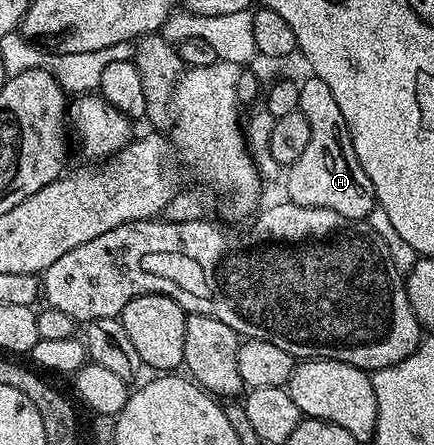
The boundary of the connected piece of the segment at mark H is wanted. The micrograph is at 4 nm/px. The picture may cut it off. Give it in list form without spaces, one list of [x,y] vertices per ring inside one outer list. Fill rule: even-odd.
[[[313,76],[301,79],[298,108],[304,112],[304,116],[308,116],[312,137],[308,139],[308,148],[304,148],[300,160],[285,171],[285,197],[298,206],[328,208],[332,212],[340,212],[340,216],[345,218],[369,219],[370,213],[376,208],[372,180],[368,180],[364,168],[360,168],[350,129],[328,84]]]

